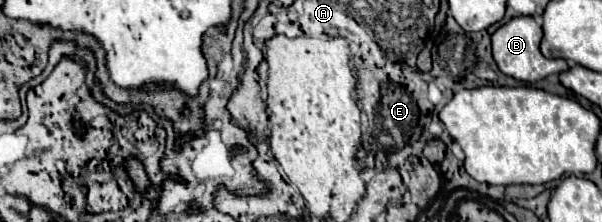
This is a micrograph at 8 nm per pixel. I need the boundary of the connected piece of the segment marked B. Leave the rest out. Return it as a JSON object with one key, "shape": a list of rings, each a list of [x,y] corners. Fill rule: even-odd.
{"shape":[[[517,16],[511,18],[507,24],[503,24],[501,28],[497,28],[491,36],[493,42],[493,58],[499,66],[499,70],[507,76],[513,76],[517,80],[523,82],[537,82],[549,74],[559,74],[563,70],[569,68],[569,64],[563,58],[545,58],[539,52],[539,42],[541,42],[543,30],[541,26],[531,18],[531,16]]]}

